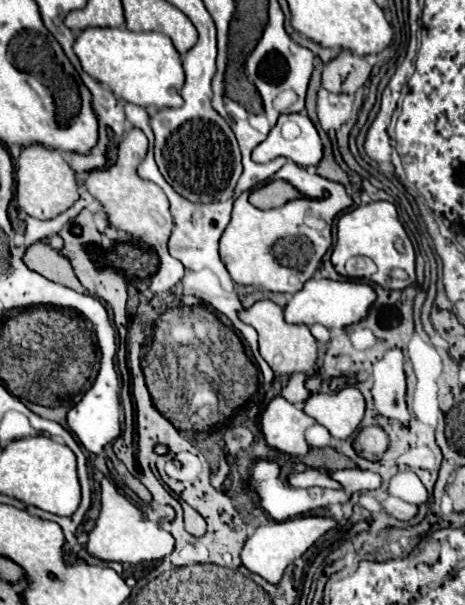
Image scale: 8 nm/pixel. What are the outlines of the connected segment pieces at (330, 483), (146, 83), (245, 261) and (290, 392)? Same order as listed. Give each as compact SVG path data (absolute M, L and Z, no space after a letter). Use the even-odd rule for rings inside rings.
M308 469L304 473L294 473L290 475L290 483L292 487L328 487L328 489L340 489L340 483L336 483L334 479L330 479L330 475L326 471L320 469Z
M88 27L78 35L74 53L78 55L84 71L110 87L118 99L158 109L180 107L184 103L180 97L180 89L184 85L180 55L172 41L162 33L134 33L126 27Z
M333 182L332 189L328 189L328 199L294 199L288 201L286 205L270 211L260 211L254 205L248 203L248 191L242 193L234 201L234 211L232 219L220 239L220 257L222 263L226 265L230 277L234 279L236 285L260 285L268 291L276 293L298 293L302 285L312 277L314 273L314 263L322 259L322 255L328 251L332 245L332 221L334 217L352 206L352 199L346 195L345 187ZM290 235L308 235L312 239L312 245L316 249L314 261L302 271L294 271L290 267L282 267L274 257L272 257L272 245L280 237L290 237Z
M294 373L294 375L290 375L288 383L282 387L282 397L284 397L286 401L294 403L294 405L302 405L302 403L310 397L308 389L304 387L304 381L306 381L306 375L304 375L304 373Z

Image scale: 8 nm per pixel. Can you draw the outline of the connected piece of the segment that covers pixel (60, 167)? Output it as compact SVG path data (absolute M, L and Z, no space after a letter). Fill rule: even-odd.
M28 147L22 149L16 167L16 199L18 205L36 219L54 219L56 215L64 213L78 201L78 185L76 173L64 159L60 151L50 151L46 147Z

